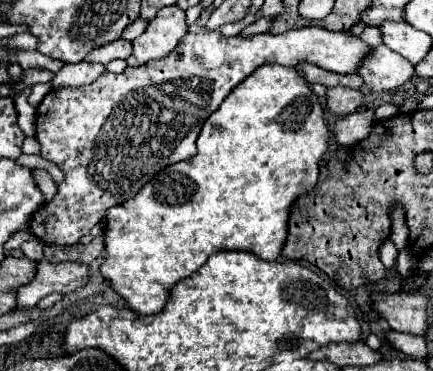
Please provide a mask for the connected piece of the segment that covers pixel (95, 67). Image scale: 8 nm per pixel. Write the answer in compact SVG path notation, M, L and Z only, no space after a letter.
M77 62L77 64L65 64L53 78L53 86L85 86L95 82L107 68L103 64L89 64L89 62Z

